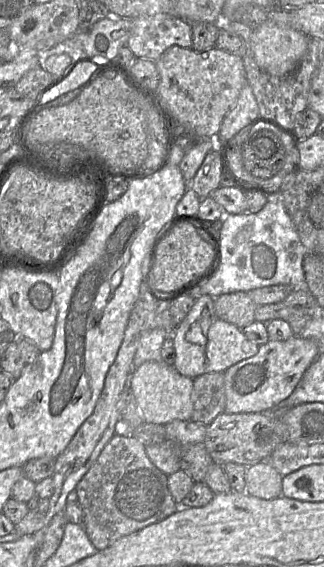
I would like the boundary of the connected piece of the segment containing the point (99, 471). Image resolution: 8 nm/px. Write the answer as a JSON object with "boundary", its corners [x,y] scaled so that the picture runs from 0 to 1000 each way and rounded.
{"boundary":[[[358,765],[231,861],[256,903],[253,926],[306,972],[380,945],[512,915],[546,899],[519,862],[515,840],[469,818],[448,788],[407,767]]]}

